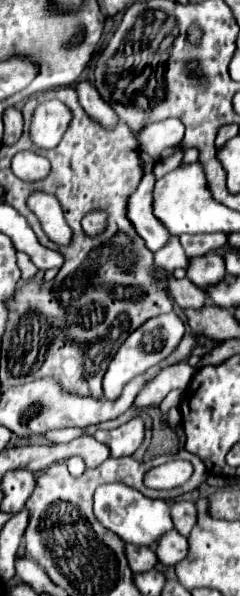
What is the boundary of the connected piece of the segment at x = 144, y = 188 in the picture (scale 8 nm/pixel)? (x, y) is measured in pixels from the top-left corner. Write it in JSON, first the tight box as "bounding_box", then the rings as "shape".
{"bounding_box":[128,173,170,251],"shape":[[[146,173],[128,201],[128,219],[136,227],[138,235],[146,241],[146,247],[150,251],[162,249],[170,241],[168,229],[154,217],[152,213],[152,189],[154,189],[154,173]]]}

